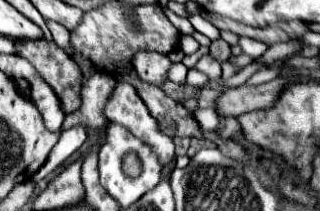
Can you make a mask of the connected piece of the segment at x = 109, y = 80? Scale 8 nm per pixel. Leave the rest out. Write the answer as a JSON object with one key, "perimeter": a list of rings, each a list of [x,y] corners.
{"perimeter":[[[98,71],[96,75],[92,75],[82,89],[82,109],[68,115],[68,129],[78,123],[86,123],[88,135],[92,135],[96,127],[102,127],[104,125],[102,107],[108,95],[114,91],[114,85],[116,85],[116,79],[110,73]]]}

